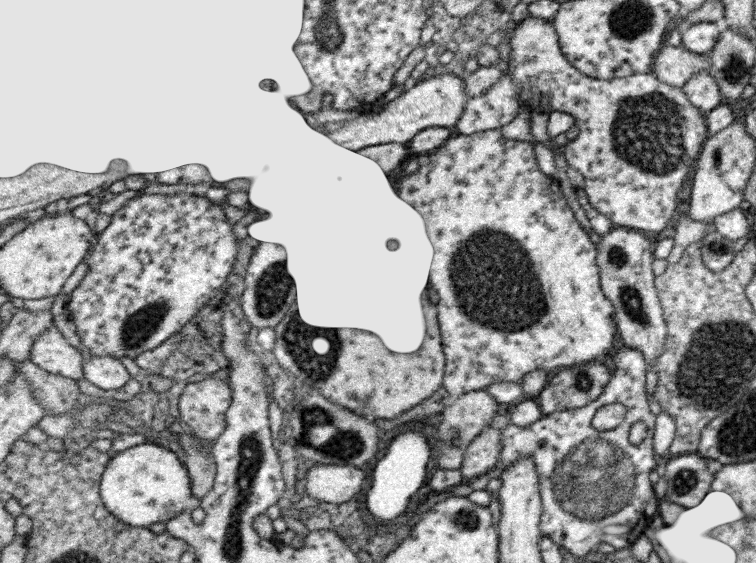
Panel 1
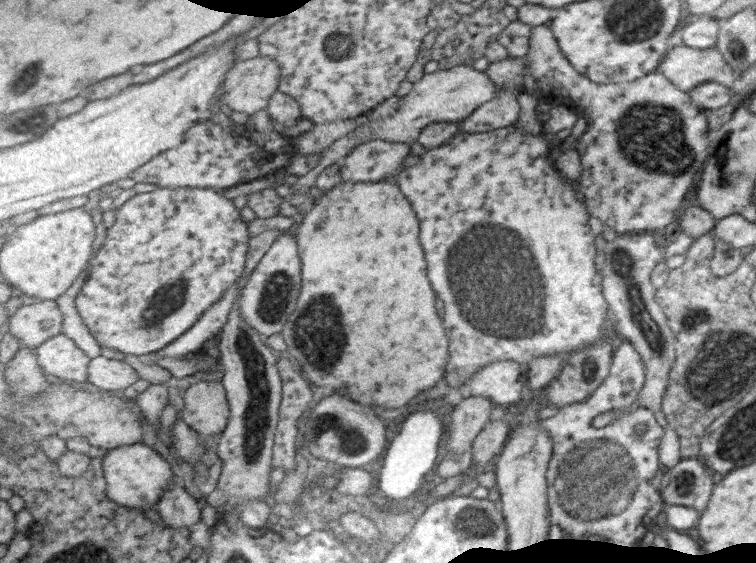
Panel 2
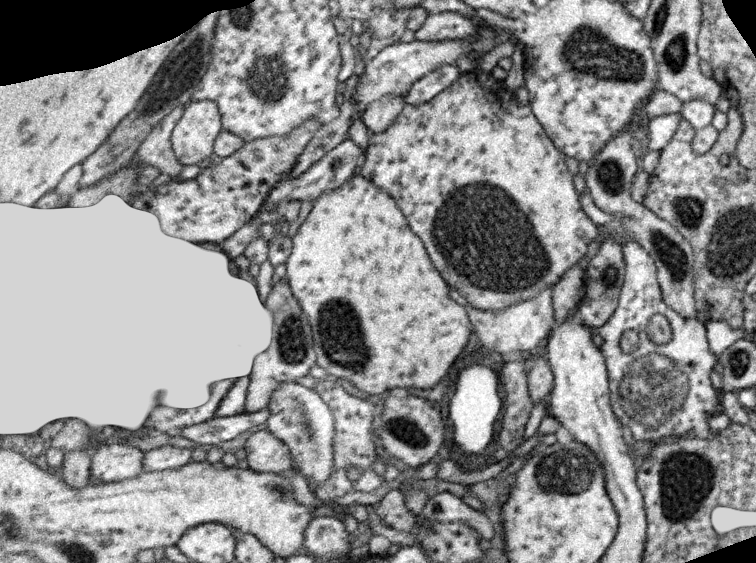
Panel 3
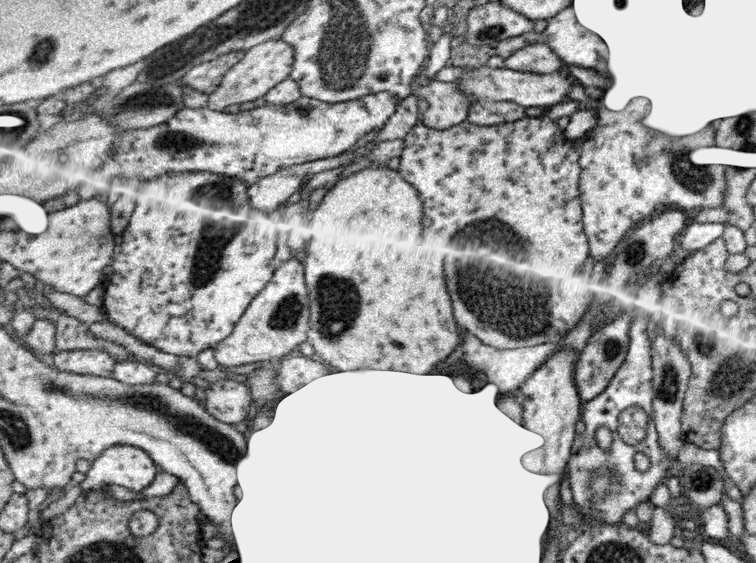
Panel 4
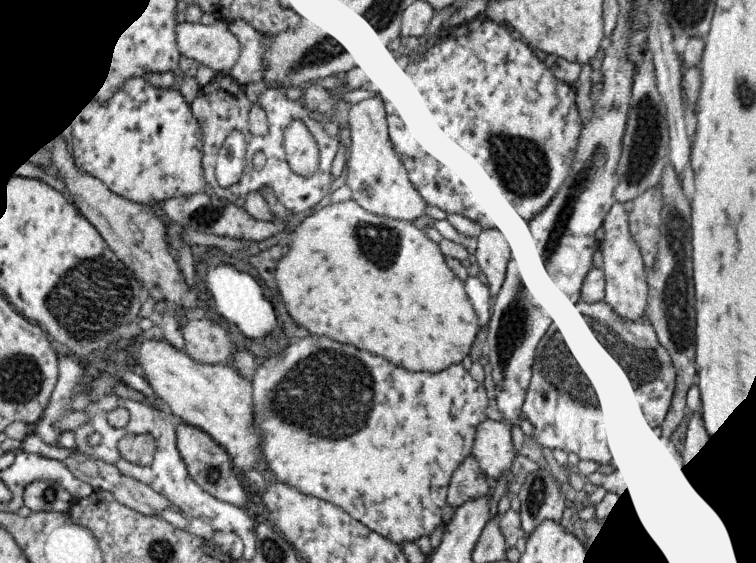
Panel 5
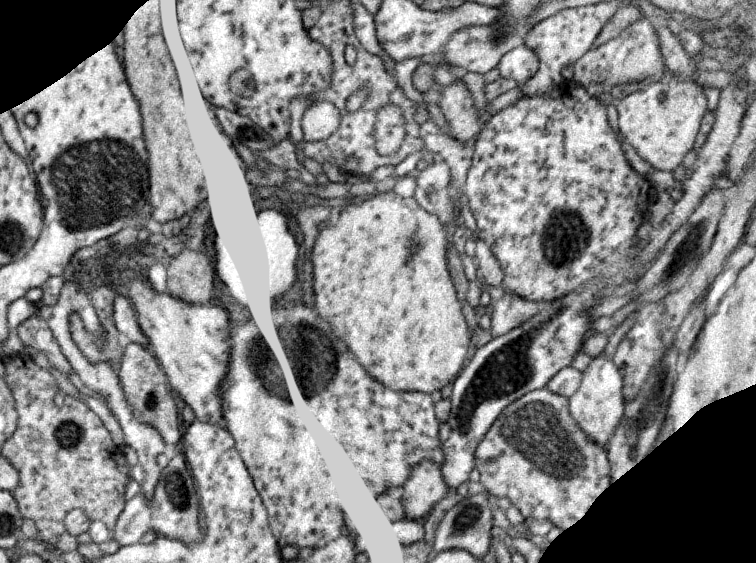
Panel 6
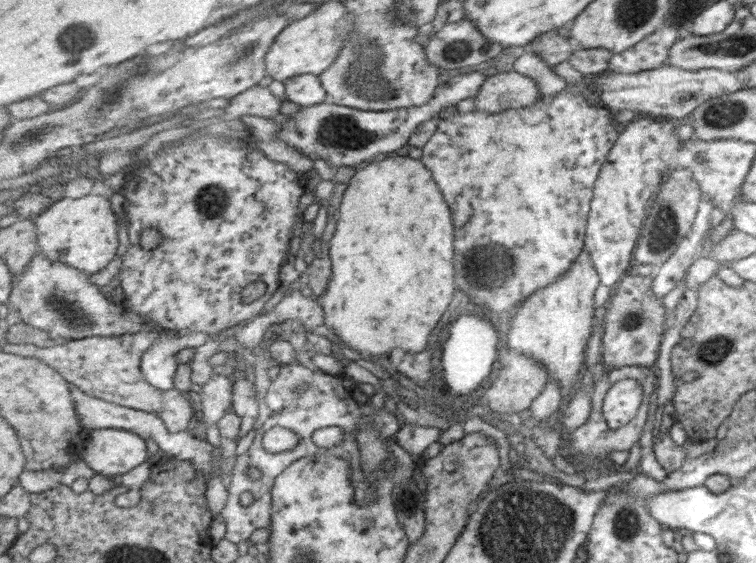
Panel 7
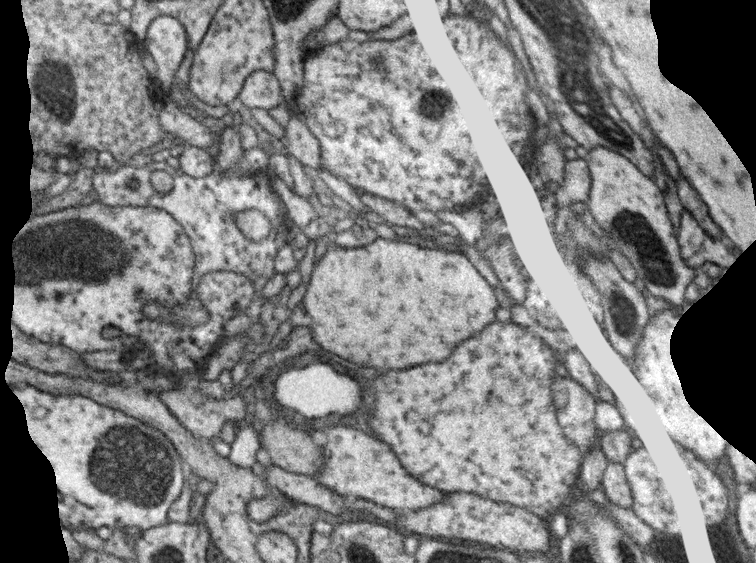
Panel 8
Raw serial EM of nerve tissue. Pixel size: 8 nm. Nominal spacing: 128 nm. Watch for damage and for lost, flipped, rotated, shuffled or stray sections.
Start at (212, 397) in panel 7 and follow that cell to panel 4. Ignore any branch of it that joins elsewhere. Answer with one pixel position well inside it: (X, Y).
(278, 322)

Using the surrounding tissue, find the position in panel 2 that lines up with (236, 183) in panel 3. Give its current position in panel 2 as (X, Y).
(280, 139)

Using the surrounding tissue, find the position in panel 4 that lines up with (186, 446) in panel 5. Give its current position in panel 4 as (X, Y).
(607, 377)

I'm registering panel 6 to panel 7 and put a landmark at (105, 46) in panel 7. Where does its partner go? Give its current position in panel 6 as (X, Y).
(752, 291)

